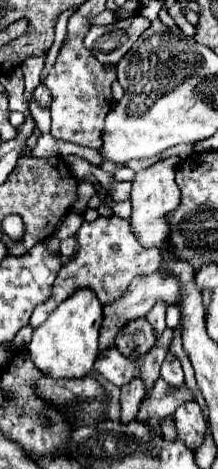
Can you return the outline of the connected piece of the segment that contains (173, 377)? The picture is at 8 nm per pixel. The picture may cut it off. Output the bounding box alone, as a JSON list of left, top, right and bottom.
[160,353,184,387]

